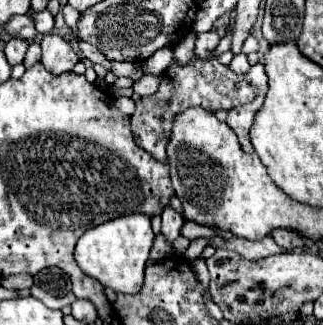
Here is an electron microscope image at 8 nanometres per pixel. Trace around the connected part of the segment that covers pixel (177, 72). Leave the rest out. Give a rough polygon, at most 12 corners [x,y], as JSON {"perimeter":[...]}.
{"perimeter":[[217,57],[171,63],[131,115],[135,143],[166,161],[173,115],[251,103],[259,89]]}

